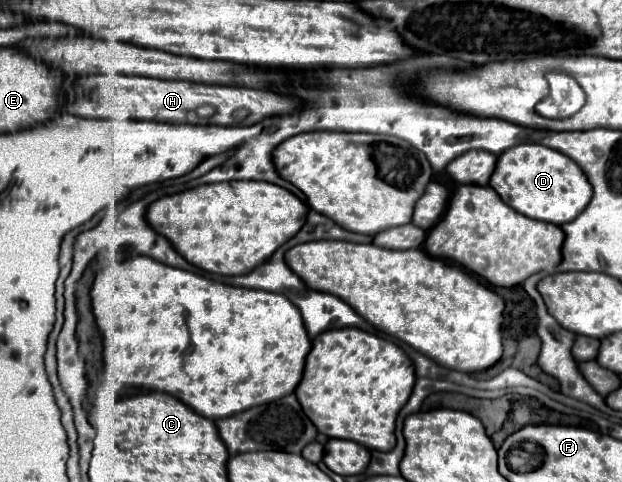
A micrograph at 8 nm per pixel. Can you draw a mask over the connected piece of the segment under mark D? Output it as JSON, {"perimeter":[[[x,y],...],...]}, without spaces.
{"perimeter":[[[524,143],[506,149],[496,161],[490,187],[520,215],[554,225],[572,221],[592,199],[592,185],[588,183],[584,171],[570,157],[540,143]]]}

